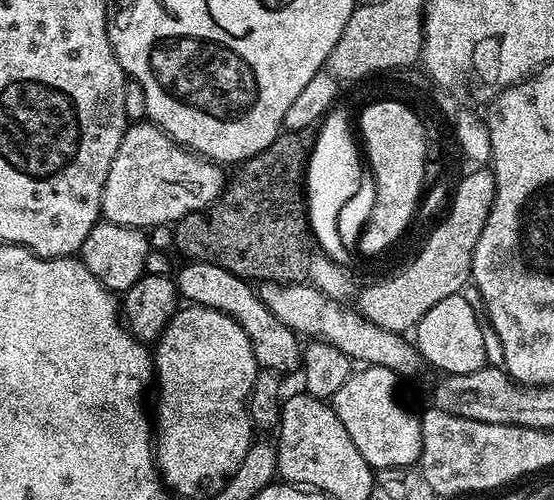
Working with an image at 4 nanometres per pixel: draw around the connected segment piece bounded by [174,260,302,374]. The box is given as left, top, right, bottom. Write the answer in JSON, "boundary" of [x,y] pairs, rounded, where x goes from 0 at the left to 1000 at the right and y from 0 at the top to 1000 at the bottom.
{"boundary":[[[332,524],[316,538],[314,558],[327,594],[347,608],[363,608],[368,616],[384,616],[430,644],[437,660],[451,676],[451,692],[458,692],[464,730],[471,738],[514,748],[545,720],[545,688],[536,666],[525,664],[487,620],[469,602],[464,582],[449,562],[426,552],[401,532],[386,532],[379,524]]]}

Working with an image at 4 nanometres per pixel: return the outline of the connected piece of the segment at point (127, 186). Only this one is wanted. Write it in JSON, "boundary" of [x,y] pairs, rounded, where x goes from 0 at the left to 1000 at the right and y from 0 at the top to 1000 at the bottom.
{"boundary":[[[238,244],[233,246],[231,258],[224,262],[220,284],[213,292],[213,300],[206,308],[206,324],[199,324],[199,348],[191,348],[191,372],[184,380],[184,412],[181,414],[182,434],[197,448],[211,448],[213,452],[235,452],[236,456],[251,456],[255,460],[273,460],[283,456],[289,448],[305,452],[316,450],[336,428],[345,424],[361,424],[368,416],[377,416],[383,408],[397,398],[408,374],[408,344],[399,330],[370,320],[368,314],[354,310],[350,304],[339,302],[336,296],[325,294],[318,282],[309,280],[283,248],[273,244]]]}

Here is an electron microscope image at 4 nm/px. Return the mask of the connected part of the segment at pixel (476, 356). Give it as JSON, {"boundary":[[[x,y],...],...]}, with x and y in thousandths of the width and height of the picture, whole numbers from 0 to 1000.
{"boundary":[[[838,588],[819,590],[816,594],[801,596],[798,602],[785,606],[776,620],[769,622],[769,638],[765,640],[765,648],[755,654],[751,662],[747,662],[747,686],[751,698],[758,702],[760,722],[767,730],[782,728],[787,736],[796,736],[792,742],[801,748],[848,748],[848,740],[863,740],[865,736],[872,736],[875,728],[883,726],[884,712],[881,712],[881,696],[874,690],[874,656],[875,650],[870,646],[866,650],[866,640],[859,634],[859,624],[852,618],[852,608],[843,600]]]}

